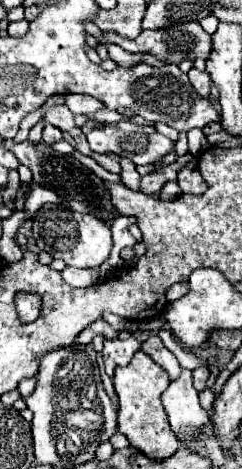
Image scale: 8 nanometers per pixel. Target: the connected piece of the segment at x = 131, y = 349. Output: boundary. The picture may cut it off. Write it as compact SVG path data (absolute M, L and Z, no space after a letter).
M132 335L130 339L126 341L120 341L120 339L114 339L114 341L104 341L104 365L106 365L106 373L112 377L114 373L114 367L116 365L128 365L130 359L134 357L136 351L140 351L140 341Z

